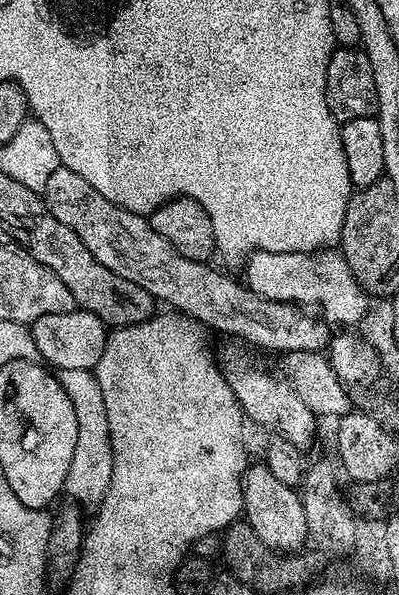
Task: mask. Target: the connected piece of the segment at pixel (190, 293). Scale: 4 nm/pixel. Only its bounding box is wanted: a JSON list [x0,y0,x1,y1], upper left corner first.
[44,167,332,355]

